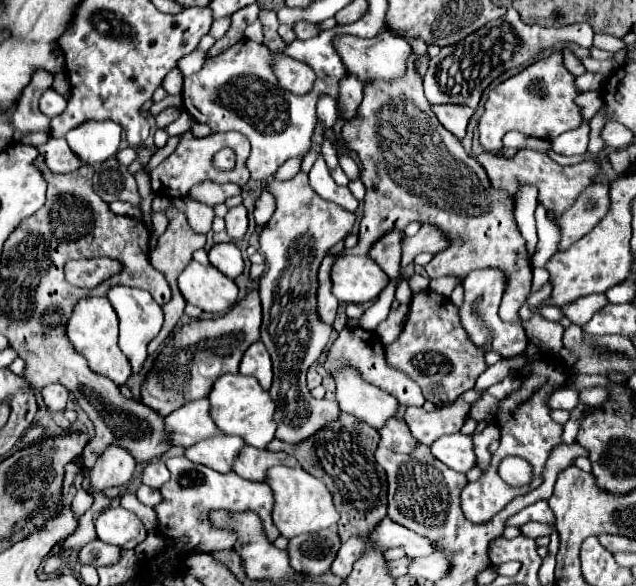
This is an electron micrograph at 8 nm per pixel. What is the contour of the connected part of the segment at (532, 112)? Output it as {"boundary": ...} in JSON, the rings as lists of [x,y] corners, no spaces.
{"boundary":[[[554,49],[548,57],[538,59],[488,93],[484,115],[478,123],[482,147],[486,151],[498,151],[502,145],[502,137],[508,131],[520,131],[526,137],[550,139],[564,131],[578,129],[582,125],[582,109],[574,101],[578,95],[580,91],[574,85],[574,75],[566,71],[562,53]]]}

